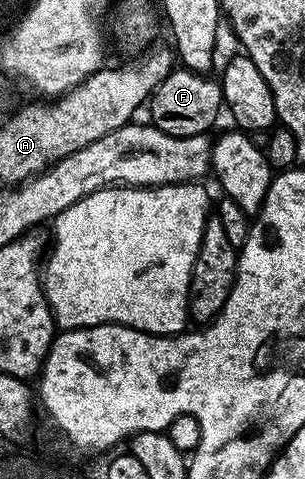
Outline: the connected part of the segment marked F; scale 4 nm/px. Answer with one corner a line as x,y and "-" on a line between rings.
173,69
158,85
152,94
151,126
162,129
162,133
170,133
170,137
194,137
208,135
215,125
220,111
225,110
224,89
219,82
208,73
190,71
187,69

